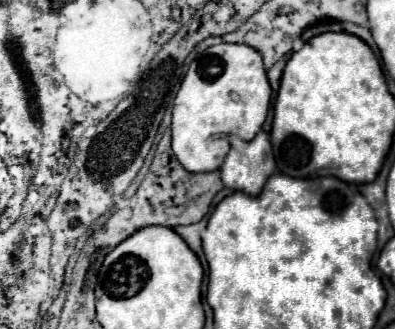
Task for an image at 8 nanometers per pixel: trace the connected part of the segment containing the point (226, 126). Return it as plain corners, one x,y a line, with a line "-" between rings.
218,44
194,60
182,80
172,108
172,152
194,174
214,172
222,166
230,146
228,134
252,140
268,116
270,84
262,56
246,44

